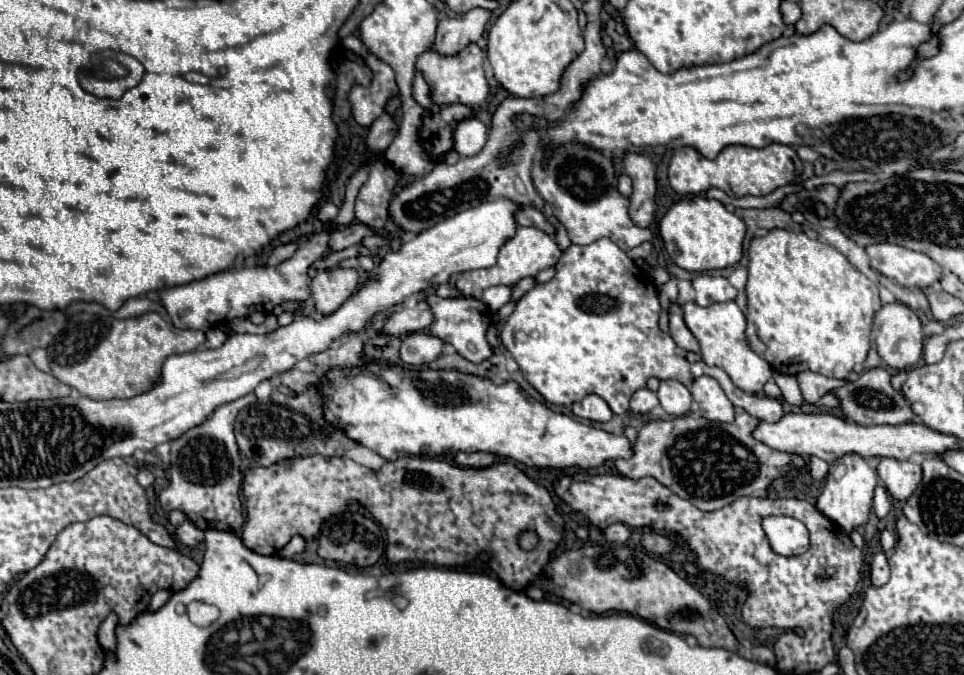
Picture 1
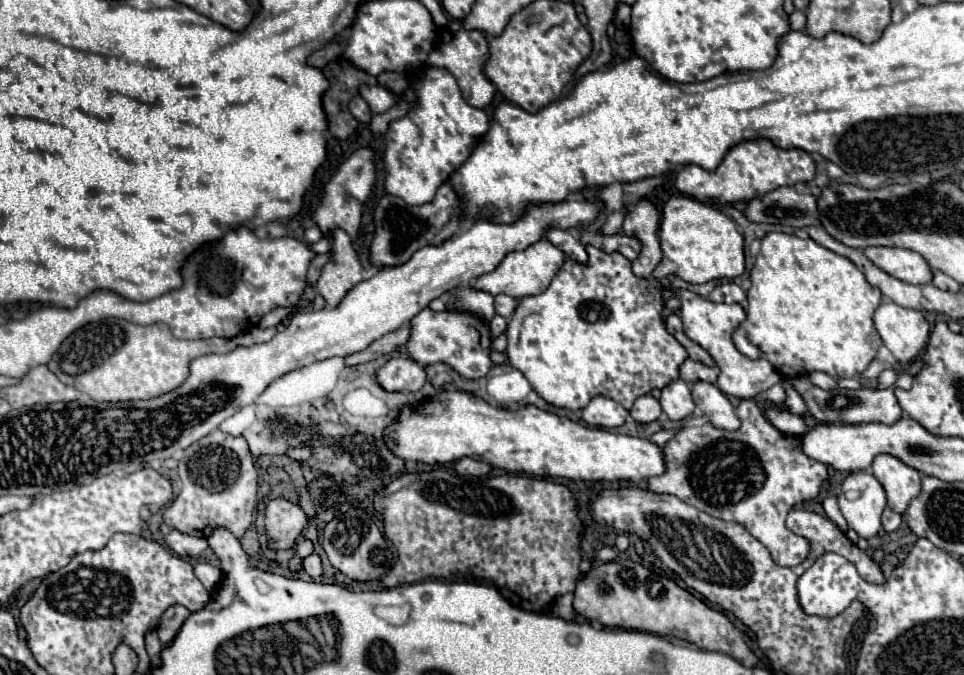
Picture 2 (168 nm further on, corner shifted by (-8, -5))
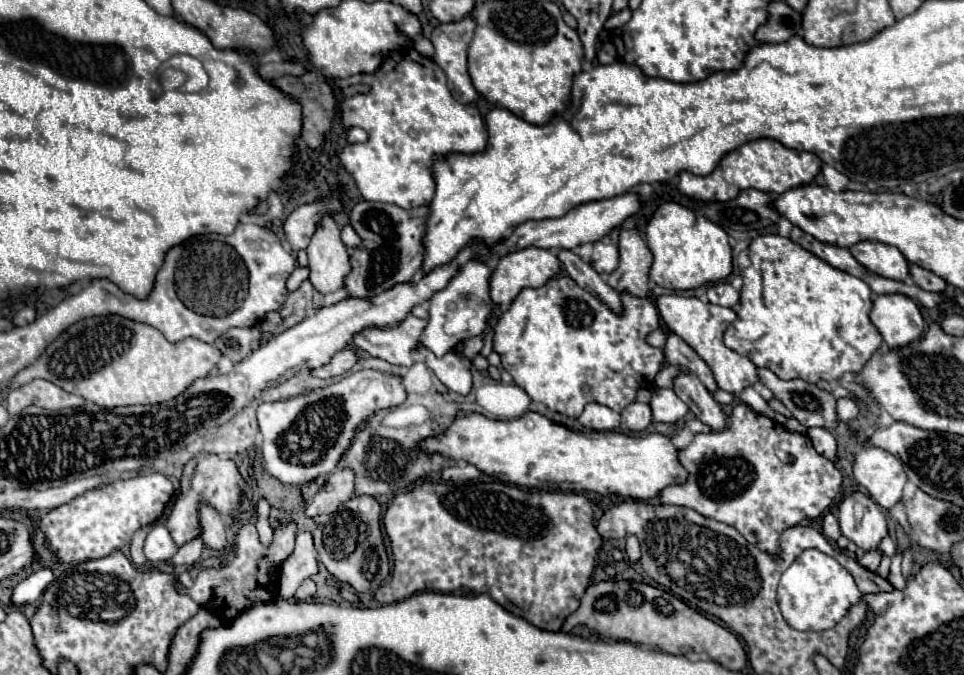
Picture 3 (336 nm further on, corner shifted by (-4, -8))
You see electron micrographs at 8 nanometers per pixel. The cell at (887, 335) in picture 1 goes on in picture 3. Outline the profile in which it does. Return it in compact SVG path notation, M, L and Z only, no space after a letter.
M879 295L873 301L871 309L871 323L879 329L883 341L889 345L889 349L897 349L903 345L909 345L911 341L919 339L923 333L923 317L915 301L911 301L905 295Z

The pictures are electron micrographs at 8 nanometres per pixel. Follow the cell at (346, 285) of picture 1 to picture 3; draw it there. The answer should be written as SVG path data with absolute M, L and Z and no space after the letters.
M323 217L311 237L311 243L307 245L307 255L311 267L309 281L319 293L327 295L345 287L345 277L351 273L351 263L333 217Z

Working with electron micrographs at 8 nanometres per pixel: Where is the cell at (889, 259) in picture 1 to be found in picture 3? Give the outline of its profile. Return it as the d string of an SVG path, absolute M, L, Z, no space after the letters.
M861 241L853 247L849 247L851 255L873 273L879 273L881 277L891 277L893 281L905 281L909 273L909 261L899 253L899 249L885 245L885 243L873 243L873 241Z

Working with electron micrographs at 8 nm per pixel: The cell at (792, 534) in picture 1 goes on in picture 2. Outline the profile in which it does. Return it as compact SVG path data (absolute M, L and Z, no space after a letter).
M751 400L749 404L741 404L737 408L737 416L741 420L741 428L735 432L727 432L721 428L715 428L711 424L693 426L693 428L681 428L673 440L669 440L663 448L667 470L661 476L649 478L649 490L657 494L671 494L679 500L695 506L697 510L703 510L715 518L731 520L749 530L751 536L755 536L765 548L769 548L771 558L777 566L797 566L807 558L807 542L799 538L797 534L791 534L791 530L785 526L785 518L789 510L797 502L815 500L821 492L823 482L827 480L829 472L827 466L819 460L809 458L801 450L801 438L789 436L779 432L767 418L763 408Z

